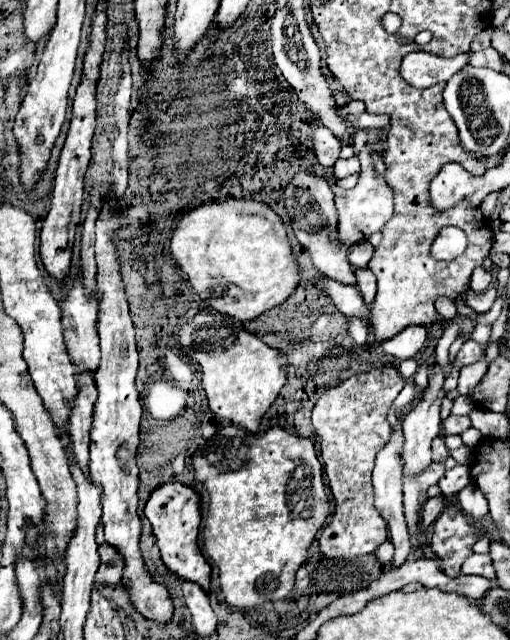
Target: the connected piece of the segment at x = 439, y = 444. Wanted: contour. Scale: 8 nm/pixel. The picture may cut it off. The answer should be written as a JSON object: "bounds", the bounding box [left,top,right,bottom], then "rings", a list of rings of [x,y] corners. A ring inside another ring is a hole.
{"bounds":[433,437,449,463],"rings":[[[435,437],[435,439],[433,439],[433,461],[443,463],[447,457],[449,457],[449,451],[447,451],[447,447],[445,447],[443,437]]]}

